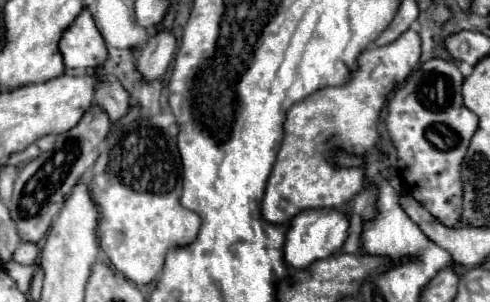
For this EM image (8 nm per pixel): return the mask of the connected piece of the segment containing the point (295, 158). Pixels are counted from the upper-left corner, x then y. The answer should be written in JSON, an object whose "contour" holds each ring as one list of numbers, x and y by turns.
{"contour":[[406,30,392,44,366,48,358,56,356,68,350,70,346,84,320,88,286,112,282,146,260,202,260,214,266,222,284,226,302,210,338,208,364,190,364,170,336,168,330,162,330,152,342,148,350,154,368,156,370,148,378,144,376,120,386,96,398,82,408,78,418,60,420,36,414,30]]}

